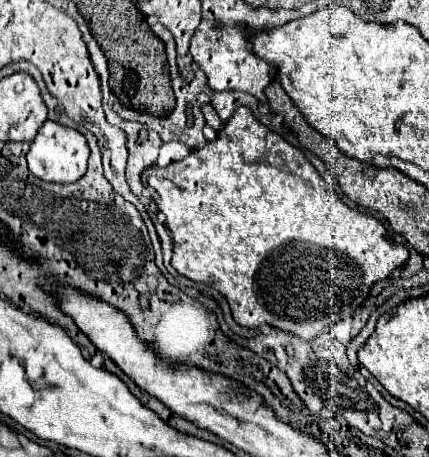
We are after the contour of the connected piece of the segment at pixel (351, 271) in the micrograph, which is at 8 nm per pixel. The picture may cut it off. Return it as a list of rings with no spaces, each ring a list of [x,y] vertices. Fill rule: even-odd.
[[[245,106],[237,108],[235,114],[225,122],[225,126],[219,130],[215,142],[209,142],[203,148],[193,150],[183,160],[171,162],[165,168],[153,166],[153,168],[145,170],[143,182],[145,182],[147,190],[151,192],[151,198],[155,200],[159,212],[165,214],[165,226],[169,228],[169,232],[173,236],[171,266],[179,274],[219,290],[227,298],[227,302],[231,306],[233,320],[239,326],[245,326],[245,328],[251,328],[251,330],[255,330],[255,328],[259,328],[263,324],[269,324],[269,326],[275,326],[275,328],[279,328],[283,332],[295,334],[295,336],[299,336],[303,340],[311,340],[311,338],[323,334],[325,330],[329,330],[339,320],[351,318],[355,314],[355,310],[363,304],[363,300],[367,298],[371,286],[375,282],[379,282],[379,280],[385,280],[395,268],[399,268],[399,266],[403,266],[407,262],[407,248],[399,248],[399,244],[391,242],[387,238],[385,226],[379,220],[349,208],[347,204],[341,202],[341,198],[337,194],[329,194],[329,184],[321,178],[321,174],[313,168],[313,164],[303,156],[303,152],[299,148],[291,146],[289,142],[285,142],[279,134],[271,132],[267,126],[263,126],[251,114],[251,110],[245,108]]]

